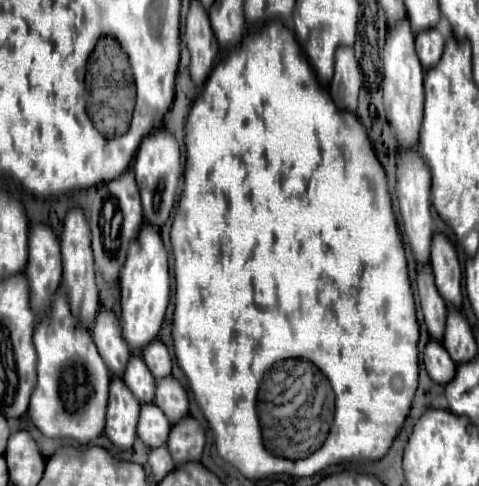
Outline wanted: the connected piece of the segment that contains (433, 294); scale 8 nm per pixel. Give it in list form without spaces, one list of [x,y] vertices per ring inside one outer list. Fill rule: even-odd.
[[[429,264],[417,268],[417,292],[419,292],[421,310],[423,310],[425,324],[427,324],[431,338],[443,340],[447,304],[443,302],[439,290],[435,290],[435,278],[431,278],[431,266]]]

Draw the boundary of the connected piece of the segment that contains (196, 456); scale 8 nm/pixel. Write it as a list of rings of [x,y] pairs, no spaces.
[[[187,416],[181,422],[173,424],[167,448],[177,464],[199,462],[203,446],[205,446],[205,430],[193,416]]]

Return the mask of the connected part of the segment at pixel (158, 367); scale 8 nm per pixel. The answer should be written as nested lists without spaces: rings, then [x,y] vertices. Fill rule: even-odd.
[[[155,340],[155,342],[147,344],[143,348],[141,356],[143,356],[143,360],[147,362],[151,374],[157,380],[171,374],[171,352],[169,352],[169,348],[161,340]]]

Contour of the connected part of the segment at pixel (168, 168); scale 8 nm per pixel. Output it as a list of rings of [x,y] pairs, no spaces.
[[[163,128],[147,134],[141,140],[141,146],[137,150],[133,172],[137,178],[139,192],[141,192],[145,222],[153,226],[163,226],[175,204],[175,194],[179,186],[179,176],[181,176],[181,152],[179,152],[179,144],[173,138],[173,134],[169,134]]]

